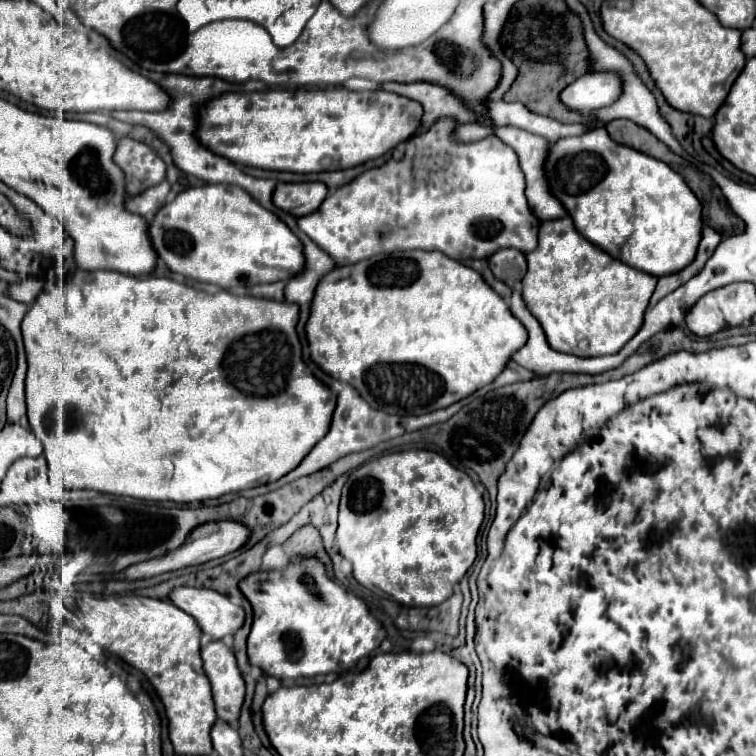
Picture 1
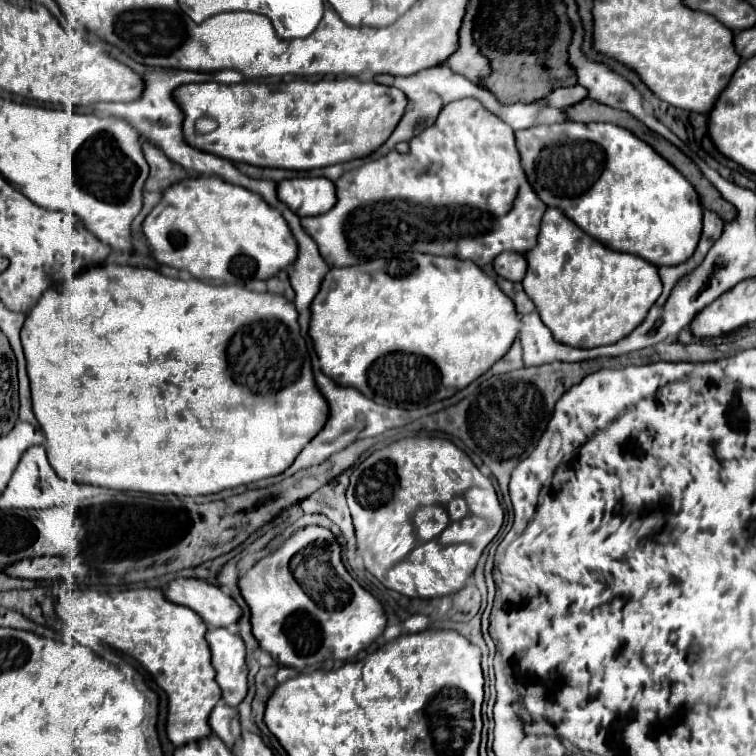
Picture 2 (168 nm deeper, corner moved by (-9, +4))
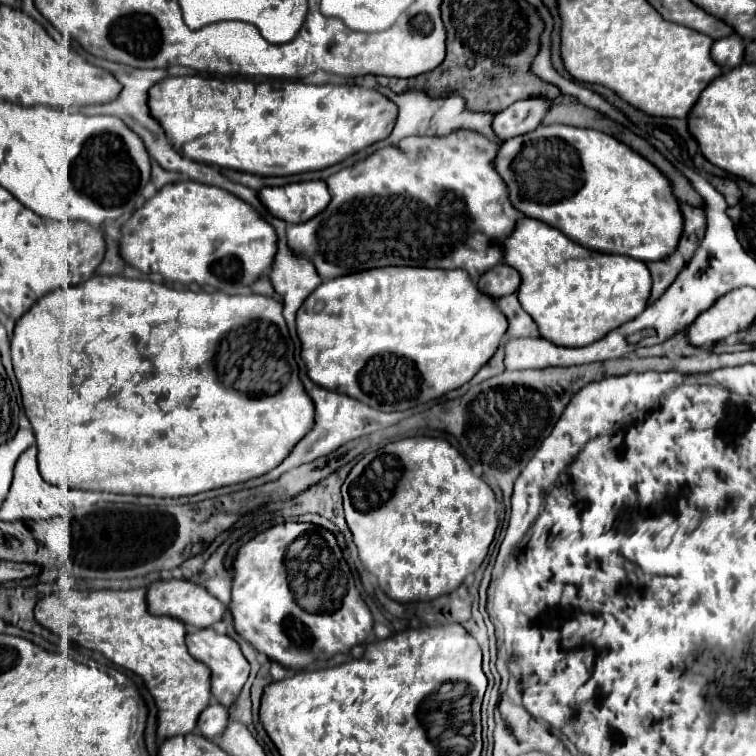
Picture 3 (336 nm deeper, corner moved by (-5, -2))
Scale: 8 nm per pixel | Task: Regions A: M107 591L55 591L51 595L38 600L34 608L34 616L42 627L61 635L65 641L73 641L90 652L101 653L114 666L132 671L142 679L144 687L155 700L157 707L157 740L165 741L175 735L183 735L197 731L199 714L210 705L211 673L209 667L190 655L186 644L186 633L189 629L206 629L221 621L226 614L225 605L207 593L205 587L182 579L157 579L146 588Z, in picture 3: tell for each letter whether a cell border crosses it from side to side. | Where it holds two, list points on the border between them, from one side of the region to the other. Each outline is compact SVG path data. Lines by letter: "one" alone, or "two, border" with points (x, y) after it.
A: two, border (146, 588), (145, 601), (147, 609), (151, 613), (173, 616), (189, 628)

